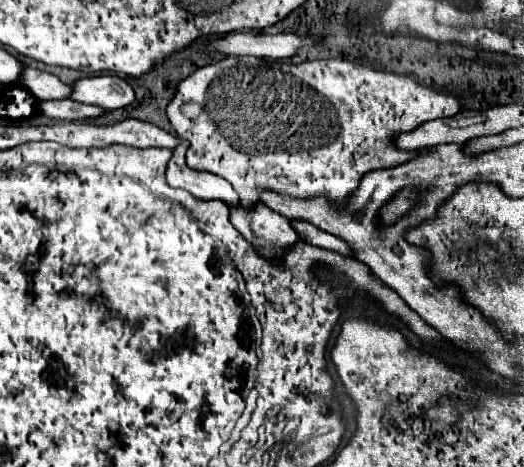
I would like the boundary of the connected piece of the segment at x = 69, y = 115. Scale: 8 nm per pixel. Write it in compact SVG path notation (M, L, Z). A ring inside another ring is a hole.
M63 99L63 101L39 101L37 105L39 113L47 117L55 117L61 121L77 121L77 119L97 119L105 111L95 107L95 105L83 105L73 99Z

